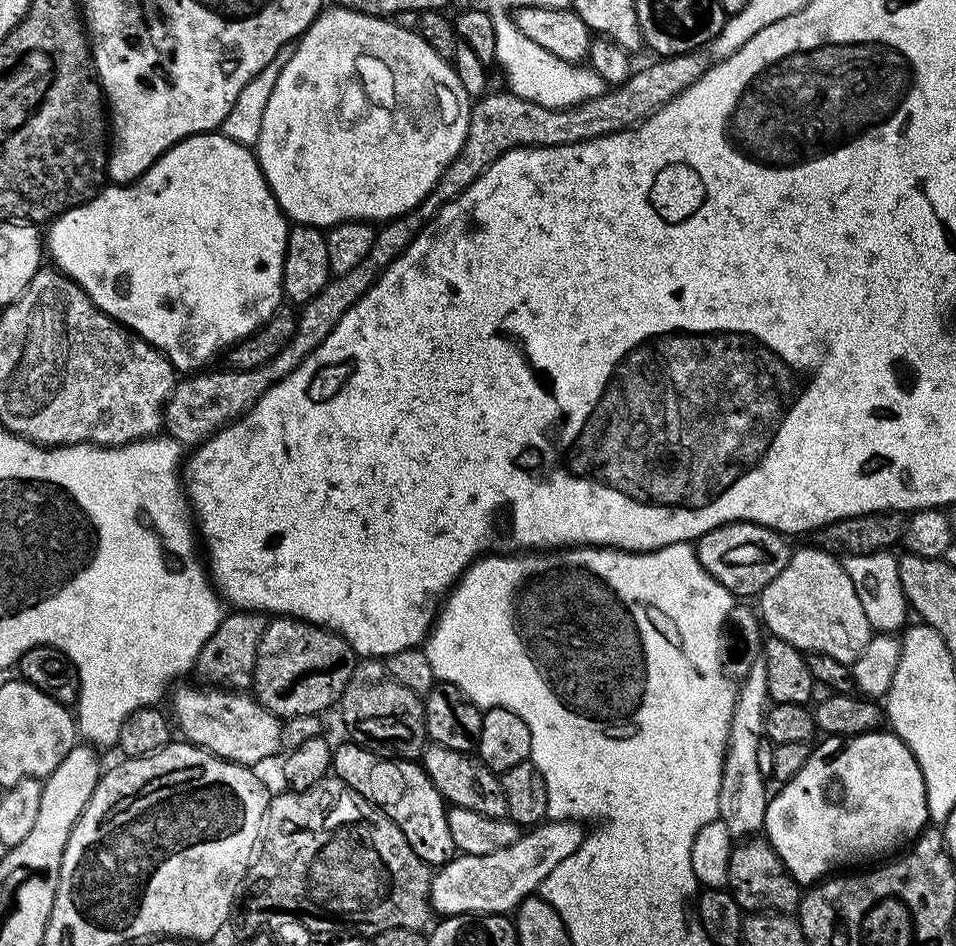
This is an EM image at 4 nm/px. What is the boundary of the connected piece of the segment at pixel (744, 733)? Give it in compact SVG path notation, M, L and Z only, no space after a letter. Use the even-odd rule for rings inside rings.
M756 659L750 674L739 681L734 714L730 718L728 749L724 755L722 786L718 794L718 818L725 822L734 840L741 840L759 833L764 826L770 792L766 790L766 777L757 763L758 742L764 730L764 718L770 701L766 690L766 666L763 659Z

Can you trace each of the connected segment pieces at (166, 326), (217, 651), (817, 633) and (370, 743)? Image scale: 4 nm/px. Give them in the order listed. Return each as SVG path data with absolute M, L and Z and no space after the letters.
M200 132L197 136L188 136L180 140L170 150L166 150L144 173L131 184L108 186L92 200L82 206L71 208L46 228L46 252L52 255L51 263L65 276L69 276L85 294L92 299L96 307L101 308L111 320L117 320L129 332L136 333L148 344L153 344L163 352L172 367L180 374L192 374L203 369L216 355L246 339L251 332L268 323L277 308L281 307L284 296L284 255L288 241L289 221L278 206L270 186L260 169L260 162L252 148L238 142L230 142L221 132Z
M232 610L225 615L218 630L202 646L196 659L195 675L200 675L205 685L222 688L234 692L244 692L251 689L254 678L254 666L258 658L258 646L262 634L266 634L270 620L262 612L246 612Z
M819 546L797 547L793 551L782 574L760 593L758 615L771 635L790 642L801 652L830 654L830 658L838 658L838 662L849 666L866 650L866 642L874 634L850 574L846 574L843 563L833 553Z
M364 658L357 663L354 674L350 674L350 682L346 682L346 690L340 696L339 708L351 743L361 744L379 756L393 760L416 762L423 757L428 740L423 699L414 694L414 690L406 690L406 686L394 682L379 659Z

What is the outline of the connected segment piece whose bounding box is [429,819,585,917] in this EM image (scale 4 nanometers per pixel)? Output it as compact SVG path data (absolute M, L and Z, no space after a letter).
M549 819L531 830L525 831L510 846L486 855L457 855L441 865L432 877L429 900L433 911L440 916L459 916L471 914L508 914L515 909L520 901L533 895L539 889L540 883L558 866L558 862L566 862L578 846L582 846L585 833L579 820Z

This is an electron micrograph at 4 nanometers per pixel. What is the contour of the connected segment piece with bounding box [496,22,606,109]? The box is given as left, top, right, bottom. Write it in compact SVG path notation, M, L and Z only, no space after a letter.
M505 22L500 28L500 53L496 59L499 67L504 67L510 91L530 102L538 102L538 106L571 108L573 104L599 96L606 88L594 69L554 58L550 50L542 50L542 46L530 42L530 38L526 38L526 34L522 34L512 22Z

